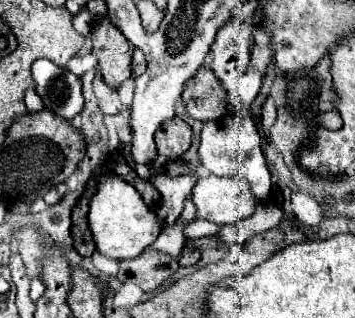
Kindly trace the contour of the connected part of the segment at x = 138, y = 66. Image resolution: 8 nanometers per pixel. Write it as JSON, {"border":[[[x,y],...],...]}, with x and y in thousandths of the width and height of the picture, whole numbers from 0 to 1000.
{"border":[[[380,154],[375,160],[375,192],[369,192],[369,242],[392,242],[397,230],[408,230],[414,217],[414,198],[408,198],[408,179],[403,179],[403,160],[397,154]]]}

